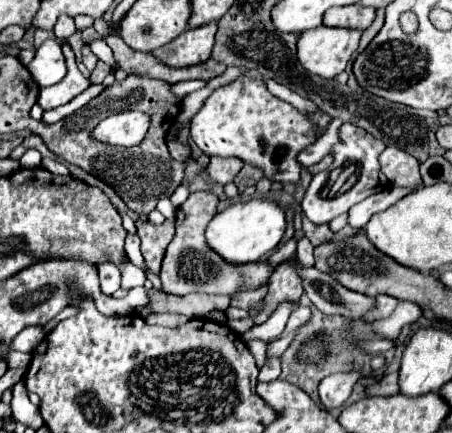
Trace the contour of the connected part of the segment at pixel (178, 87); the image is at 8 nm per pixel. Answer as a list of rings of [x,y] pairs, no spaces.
[[[198,79],[192,80],[192,82],[178,82],[178,84],[172,86],[172,92],[174,92],[176,96],[180,96],[180,98],[186,98],[186,94],[196,92],[196,90],[200,90],[200,88],[204,88],[204,86],[206,86],[206,82]]]

